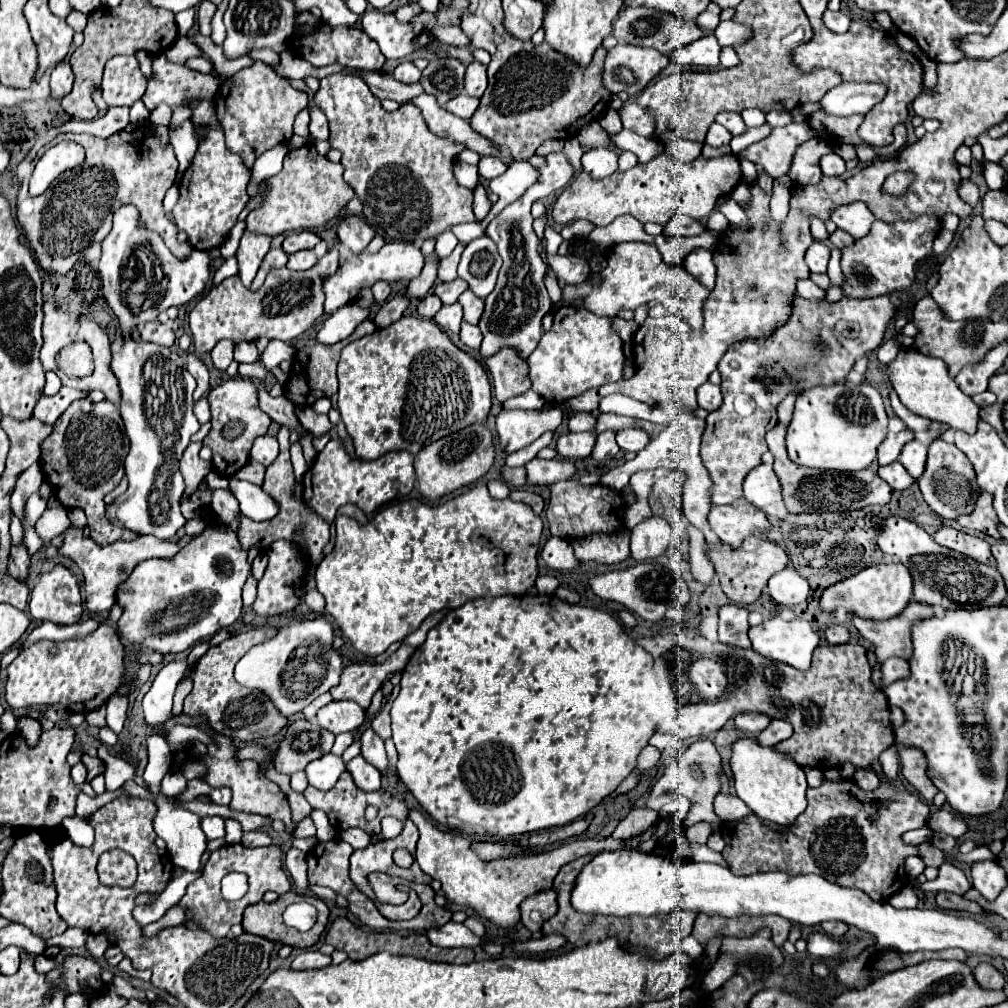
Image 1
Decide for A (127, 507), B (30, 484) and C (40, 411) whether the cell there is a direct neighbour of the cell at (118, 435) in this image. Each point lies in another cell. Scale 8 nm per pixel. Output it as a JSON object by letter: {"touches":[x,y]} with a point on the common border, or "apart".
{"A":{"touches":[127,438]},"B":{"touches":[42,470]},"C":{"touches":[67,407]}}

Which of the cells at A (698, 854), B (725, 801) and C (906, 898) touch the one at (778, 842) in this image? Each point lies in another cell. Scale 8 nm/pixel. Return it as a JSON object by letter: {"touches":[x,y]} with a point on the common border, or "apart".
{"A":{"touches":[725,859]},"B":{"touches":[740,818]},"C":{"touches":[896,892]}}

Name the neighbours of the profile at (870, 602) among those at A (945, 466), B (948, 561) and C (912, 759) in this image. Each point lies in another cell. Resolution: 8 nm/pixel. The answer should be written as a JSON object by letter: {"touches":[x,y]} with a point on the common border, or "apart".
{"A":"apart","B":{"touches":[908,569]},"C":"apart"}

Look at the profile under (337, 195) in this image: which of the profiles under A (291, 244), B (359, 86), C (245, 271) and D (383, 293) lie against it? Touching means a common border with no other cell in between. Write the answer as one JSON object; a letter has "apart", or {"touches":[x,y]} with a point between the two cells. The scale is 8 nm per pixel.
{"A":{"touches":[302,229]},"B":{"touches":[346,181]},"C":{"touches":[260,232]},"D":"apart"}

